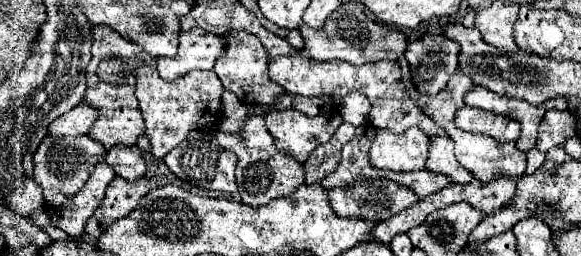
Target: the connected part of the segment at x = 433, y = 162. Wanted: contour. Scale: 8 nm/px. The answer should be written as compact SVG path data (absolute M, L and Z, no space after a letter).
M431 137L431 151L427 159L427 169L435 171L439 175L447 175L451 183L461 183L467 185L475 177L471 171L461 167L453 155L453 143L449 137Z

